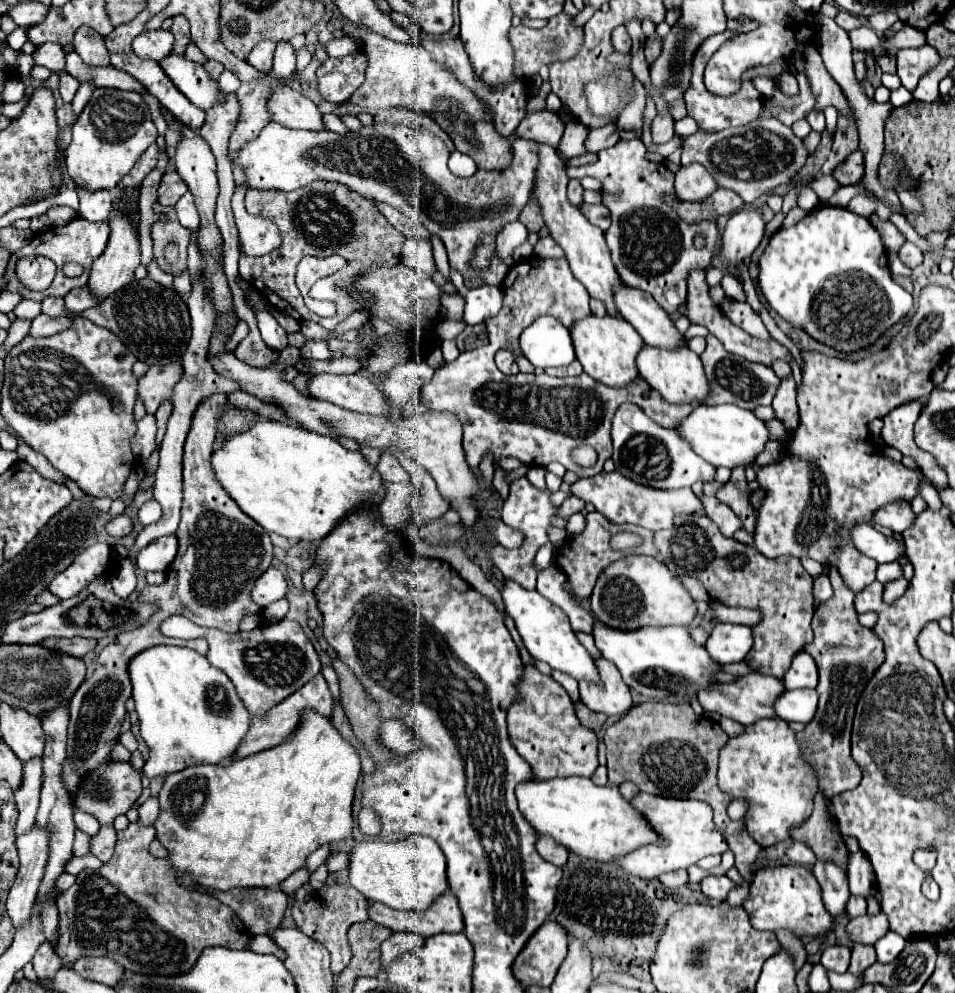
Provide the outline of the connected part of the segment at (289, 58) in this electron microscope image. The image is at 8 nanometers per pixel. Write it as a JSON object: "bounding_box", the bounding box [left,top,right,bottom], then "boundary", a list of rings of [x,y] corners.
{"bounding_box":[273,43,295,77],"boundary":[[[279,43],[275,49],[273,59],[273,75],[275,77],[287,77],[295,73],[295,55],[291,43]]]}

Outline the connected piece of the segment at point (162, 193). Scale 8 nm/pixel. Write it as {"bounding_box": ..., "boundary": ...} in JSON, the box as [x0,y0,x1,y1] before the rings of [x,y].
{"bounding_box":[159,171,187,205],"boundary":[[[177,171],[165,173],[159,185],[159,203],[161,205],[175,205],[177,199],[187,191],[187,183],[181,179]]]}

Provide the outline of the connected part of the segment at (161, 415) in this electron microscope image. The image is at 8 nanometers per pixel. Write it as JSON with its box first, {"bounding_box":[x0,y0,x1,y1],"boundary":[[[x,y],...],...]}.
{"bounding_box":[155,401,171,445],"boundary":[[[163,401],[161,405],[159,405],[159,409],[157,409],[157,413],[155,413],[155,417],[157,417],[157,445],[161,443],[161,439],[163,439],[163,435],[165,435],[165,427],[167,427],[167,419],[169,419],[169,415],[171,415],[171,403],[169,401]]]}

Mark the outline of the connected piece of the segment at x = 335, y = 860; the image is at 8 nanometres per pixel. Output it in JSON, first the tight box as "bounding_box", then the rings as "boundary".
{"bounding_box":[325,853,349,871],"boundary":[[[331,853],[325,865],[329,871],[339,871],[349,865],[349,857],[347,857],[347,853]]]}

